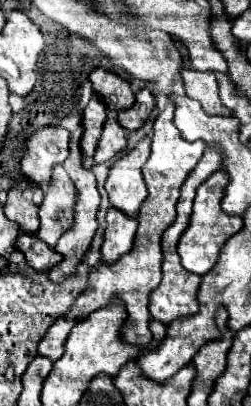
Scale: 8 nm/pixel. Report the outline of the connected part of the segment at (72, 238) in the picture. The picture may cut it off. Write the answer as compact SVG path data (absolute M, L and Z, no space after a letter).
M81 127L77 129L77 133L71 137L71 145L69 145L69 157L67 157L67 161L63 163L63 167L65 167L65 171L69 173L69 177L73 179L73 183L75 183L75 187L77 187L77 203L75 203L75 223L73 223L73 227L57 241L57 245L55 245L55 251L63 257L63 261L59 263L59 267L61 267L61 271L65 273L65 277L69 277L69 275L73 275L75 273L75 267L79 265L79 261L83 259L83 255L87 253L87 249L89 249L89 243L91 243L91 239L93 239L93 235L95 235L95 229L97 229L97 209L99 209L99 191L97 191L97 187L95 187L95 175L83 165L83 155L79 153L79 137L81 137Z

